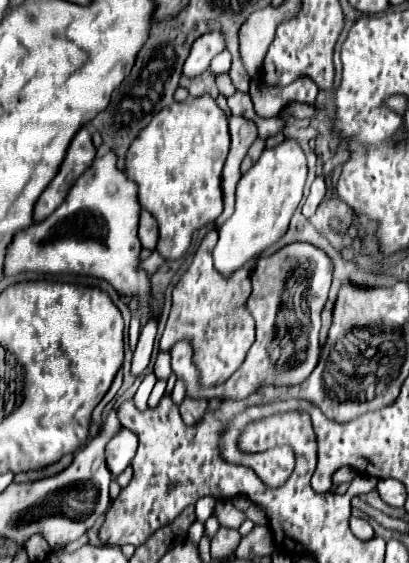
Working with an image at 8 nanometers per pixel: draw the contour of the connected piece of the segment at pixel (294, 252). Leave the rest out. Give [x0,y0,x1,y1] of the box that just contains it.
[170,242,332,398]

